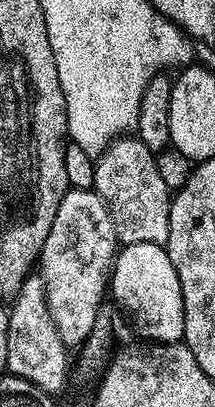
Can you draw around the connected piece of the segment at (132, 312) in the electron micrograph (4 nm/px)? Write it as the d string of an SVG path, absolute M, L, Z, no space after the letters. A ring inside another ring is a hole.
M150 242L125 245L115 256L110 294L113 301L128 312L141 339L157 343L179 343L182 340L183 291L179 272L172 265L163 245Z

